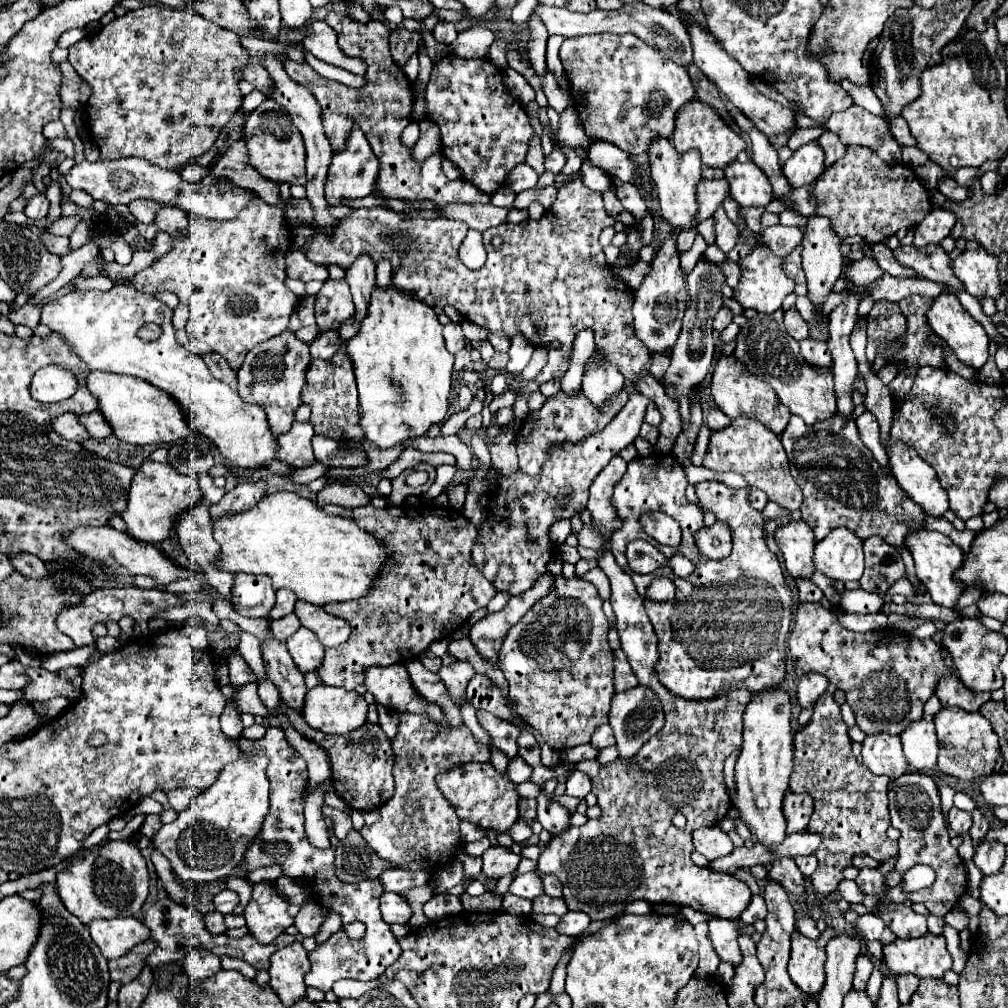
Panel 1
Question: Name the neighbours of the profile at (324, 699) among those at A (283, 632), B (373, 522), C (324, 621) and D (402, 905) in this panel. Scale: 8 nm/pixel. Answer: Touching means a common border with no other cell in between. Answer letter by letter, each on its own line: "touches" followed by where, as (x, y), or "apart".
A: apart
B: touches (336, 686)
C: apart
D: apart

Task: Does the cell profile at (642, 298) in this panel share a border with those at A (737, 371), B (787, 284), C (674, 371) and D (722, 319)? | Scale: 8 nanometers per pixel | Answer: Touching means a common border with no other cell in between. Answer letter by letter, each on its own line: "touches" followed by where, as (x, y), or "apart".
A: apart
B: apart
C: touches (684, 312)
D: apart

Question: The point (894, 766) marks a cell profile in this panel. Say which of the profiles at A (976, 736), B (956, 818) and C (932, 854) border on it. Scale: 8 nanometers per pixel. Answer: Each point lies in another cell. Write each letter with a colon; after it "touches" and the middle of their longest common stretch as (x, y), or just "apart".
A: apart
B: apart
C: touches (899, 775)

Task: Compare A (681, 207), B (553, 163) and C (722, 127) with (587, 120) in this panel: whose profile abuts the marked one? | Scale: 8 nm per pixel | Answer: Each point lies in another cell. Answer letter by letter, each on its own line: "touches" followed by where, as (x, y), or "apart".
A: touches (656, 138)
B: apart
C: touches (674, 117)

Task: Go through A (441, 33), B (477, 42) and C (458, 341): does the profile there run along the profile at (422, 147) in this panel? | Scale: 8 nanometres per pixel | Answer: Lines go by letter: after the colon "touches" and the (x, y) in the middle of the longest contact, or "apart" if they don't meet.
A: apart
B: apart
C: apart

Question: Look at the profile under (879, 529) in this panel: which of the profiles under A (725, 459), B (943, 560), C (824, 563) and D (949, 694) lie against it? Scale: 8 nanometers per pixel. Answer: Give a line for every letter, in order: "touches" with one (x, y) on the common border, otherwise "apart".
A: touches (789, 470)
B: touches (910, 532)
C: touches (842, 526)
D: apart

